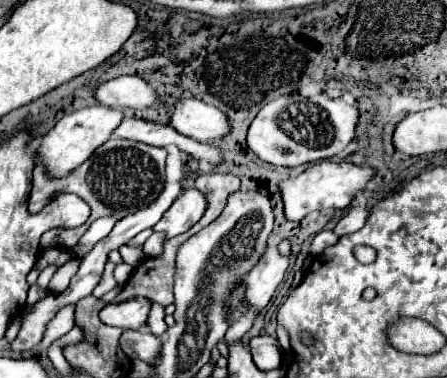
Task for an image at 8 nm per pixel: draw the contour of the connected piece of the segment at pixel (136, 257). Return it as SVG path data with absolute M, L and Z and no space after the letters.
M122 245L118 251L120 251L124 263L128 263L132 267L136 267L144 259L144 253L142 253L140 245Z

